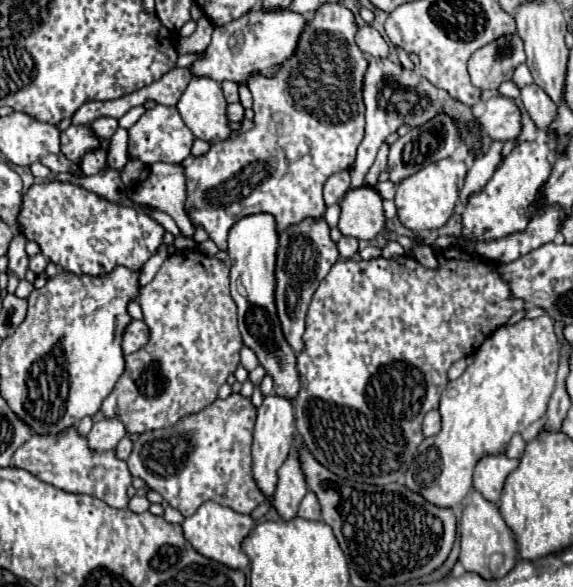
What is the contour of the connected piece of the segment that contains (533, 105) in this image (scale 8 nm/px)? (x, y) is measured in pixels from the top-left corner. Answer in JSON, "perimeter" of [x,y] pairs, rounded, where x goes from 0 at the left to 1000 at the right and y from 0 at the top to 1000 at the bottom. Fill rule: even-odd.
{"perimeter":[[[921,143],[911,150],[911,174],[932,211],[956,225],[956,211],[963,208],[963,198],[970,198],[970,177],[963,177],[953,157],[935,143]]]}

